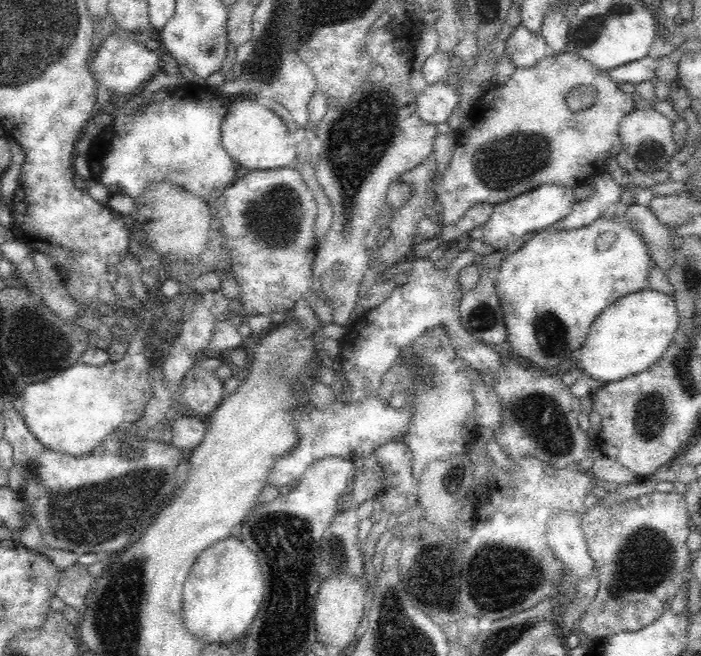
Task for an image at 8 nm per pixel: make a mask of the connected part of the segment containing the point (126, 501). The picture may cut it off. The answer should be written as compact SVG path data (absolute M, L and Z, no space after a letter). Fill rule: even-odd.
M14 402L14 406L10 404L10 406L6 406L6 412L2 412L1 416L3 417L4 424L4 437L10 441L13 450L13 460L12 464L17 468L24 476L26 480L26 485L21 488L20 493L22 493L22 497L26 499L26 502L30 503L30 522L38 525L38 528L41 532L41 537L44 539L44 544L54 550L68 550L68 552L76 552L76 554L88 554L88 552L92 552L94 554L100 554L104 557L104 554L110 554L110 552L118 552L118 550L122 550L122 548L126 548L130 542L134 542L134 540L138 540L138 536L142 534L142 532L147 529L155 519L155 517L159 514L159 511L169 503L172 498L177 494L178 486L176 486L176 477L174 477L174 473L176 472L176 466L180 464L180 459L183 456L183 450L178 448L172 444L167 444L163 440L149 440L147 438L140 438L139 440L133 443L135 447L141 447L143 450L140 458L136 457L135 459L129 459L128 457L124 457L121 454L121 448L123 446L123 438L120 434L119 430L116 430L110 433L110 436L106 436L106 438L101 442L100 445L96 447L96 450L93 450L90 454L82 455L81 457L75 457L71 454L64 454L56 452L55 450L47 449L41 442L38 442L38 439L28 430L26 423L24 422L24 417L19 413L16 409Z

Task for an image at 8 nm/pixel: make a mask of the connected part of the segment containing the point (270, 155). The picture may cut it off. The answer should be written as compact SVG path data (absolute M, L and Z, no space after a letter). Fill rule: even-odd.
M234 102L227 110L221 130L222 145L241 171L285 168L293 165L298 156L298 144L291 140L291 124L256 102Z

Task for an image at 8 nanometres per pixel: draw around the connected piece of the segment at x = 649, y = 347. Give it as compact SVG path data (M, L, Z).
M642 289L613 302L592 323L581 346L582 357L575 364L594 385L618 382L649 369L667 351L679 316L674 295Z

